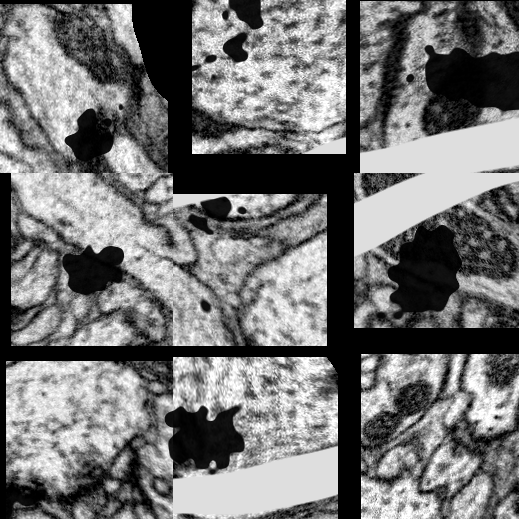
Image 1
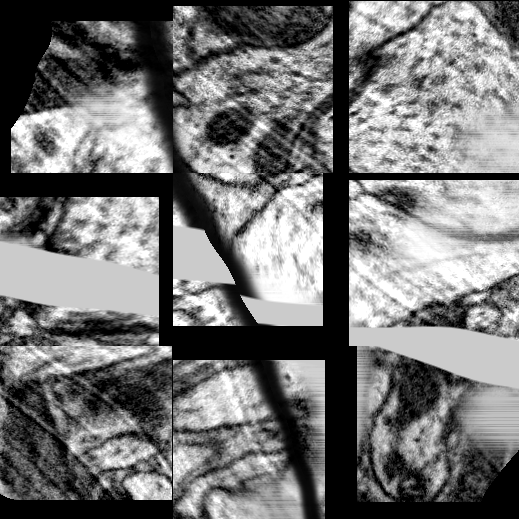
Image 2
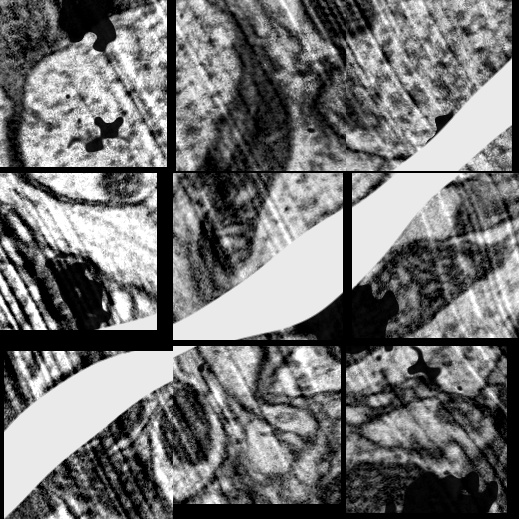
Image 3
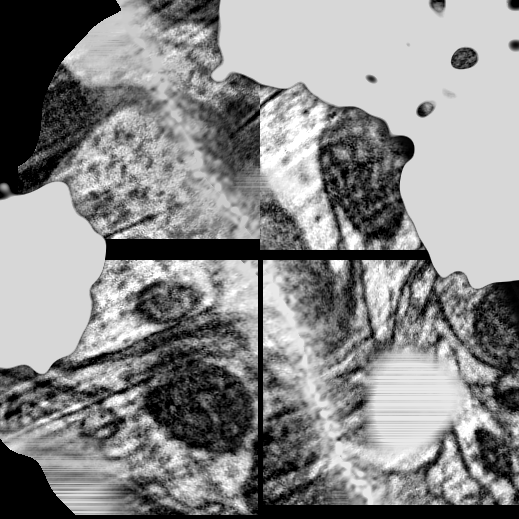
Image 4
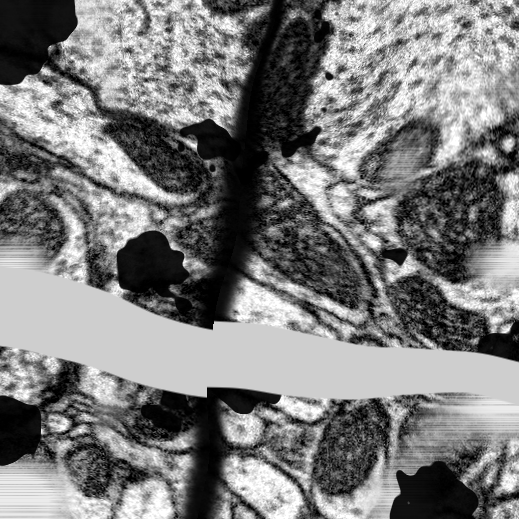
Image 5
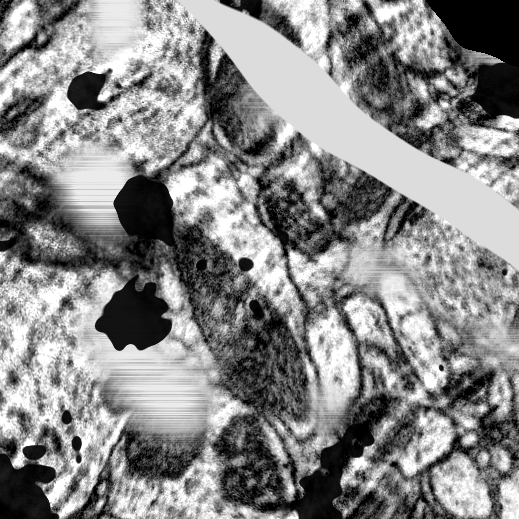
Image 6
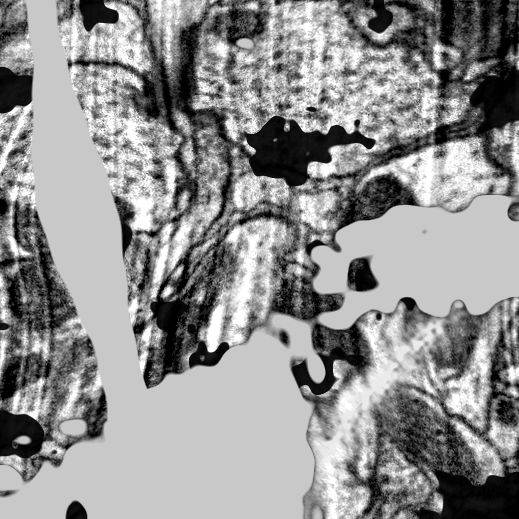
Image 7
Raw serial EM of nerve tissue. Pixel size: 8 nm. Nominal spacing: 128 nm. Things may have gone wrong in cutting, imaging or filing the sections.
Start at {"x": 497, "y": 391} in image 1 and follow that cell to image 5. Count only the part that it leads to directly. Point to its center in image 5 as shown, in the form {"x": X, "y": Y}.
{"x": 348, "y": 485}

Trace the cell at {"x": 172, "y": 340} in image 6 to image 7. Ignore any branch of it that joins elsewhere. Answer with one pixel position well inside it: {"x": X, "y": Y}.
{"x": 183, "y": 200}

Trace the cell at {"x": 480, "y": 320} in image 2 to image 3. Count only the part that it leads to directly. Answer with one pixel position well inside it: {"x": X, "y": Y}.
{"x": 8, "y": 247}

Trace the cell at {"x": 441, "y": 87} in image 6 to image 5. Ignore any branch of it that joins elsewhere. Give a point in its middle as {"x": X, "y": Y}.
{"x": 58, "y": 423}

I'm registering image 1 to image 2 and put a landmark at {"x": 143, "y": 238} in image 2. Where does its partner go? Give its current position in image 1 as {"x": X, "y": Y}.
{"x": 37, "y": 450}

